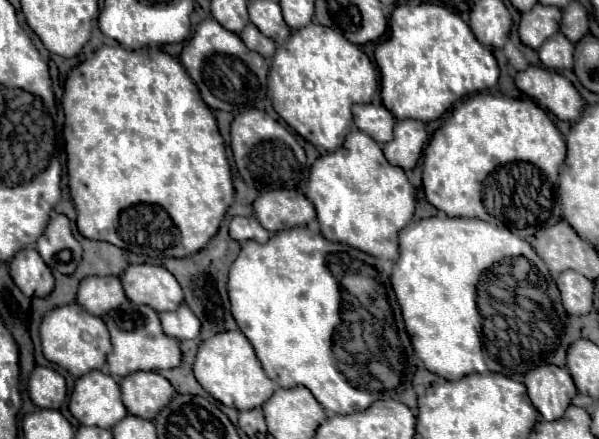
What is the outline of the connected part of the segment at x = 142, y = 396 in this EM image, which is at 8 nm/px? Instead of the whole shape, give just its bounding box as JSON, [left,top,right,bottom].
[120,371,174,421]

